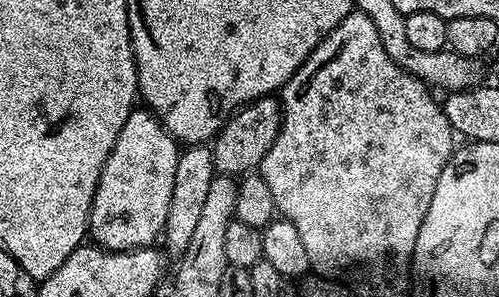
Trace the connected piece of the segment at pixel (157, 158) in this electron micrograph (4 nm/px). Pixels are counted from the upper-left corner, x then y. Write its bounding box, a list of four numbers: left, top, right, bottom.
[89,109,180,251]

